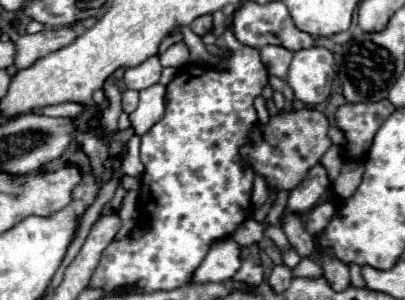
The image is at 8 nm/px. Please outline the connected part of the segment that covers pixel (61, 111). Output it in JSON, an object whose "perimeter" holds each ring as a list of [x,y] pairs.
{"perimeter":[[[68,102],[56,106],[45,107],[34,111],[33,113],[52,117],[74,117],[82,114],[85,109],[85,106],[80,103]]]}

